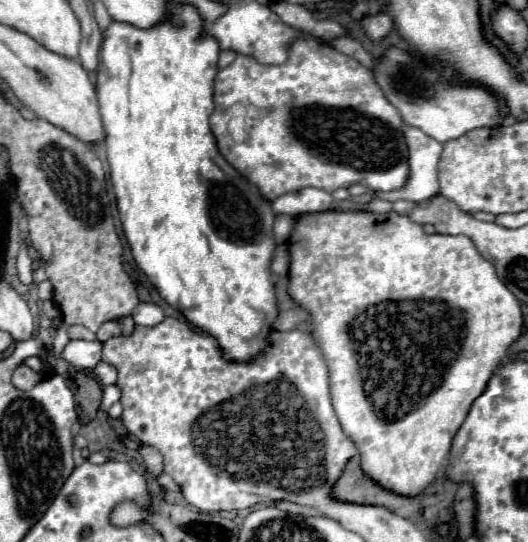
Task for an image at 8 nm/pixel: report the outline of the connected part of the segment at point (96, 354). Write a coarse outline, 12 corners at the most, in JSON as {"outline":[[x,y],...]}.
{"outline":[[69,340],[63,360],[89,370],[101,362],[101,342]]}

